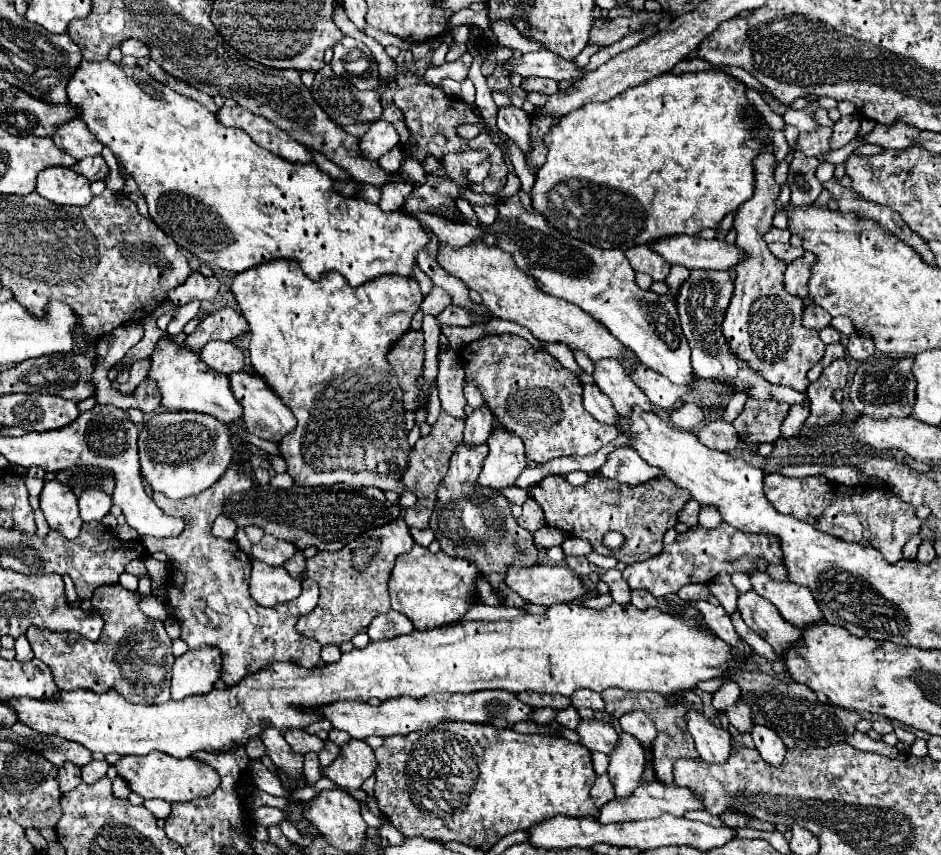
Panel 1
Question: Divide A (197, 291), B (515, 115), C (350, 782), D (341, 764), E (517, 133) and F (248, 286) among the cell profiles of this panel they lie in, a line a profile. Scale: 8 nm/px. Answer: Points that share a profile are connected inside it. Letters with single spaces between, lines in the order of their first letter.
A
B E
C D
F

